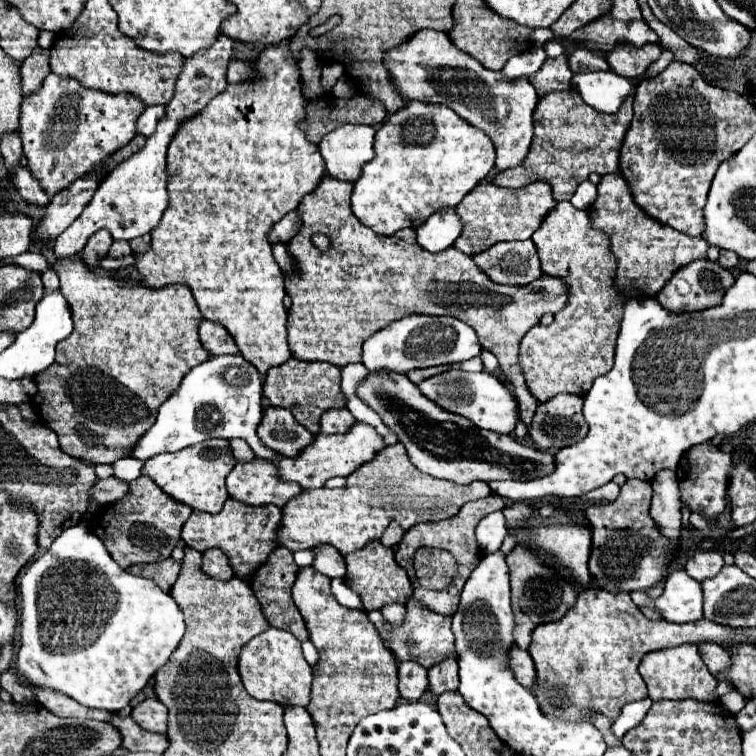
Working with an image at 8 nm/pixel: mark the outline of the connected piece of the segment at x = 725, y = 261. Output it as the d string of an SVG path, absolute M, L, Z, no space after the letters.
M719 250L719 264L723 268L737 268L739 266L739 256L733 250Z

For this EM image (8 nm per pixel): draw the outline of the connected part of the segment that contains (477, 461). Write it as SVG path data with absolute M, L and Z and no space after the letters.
M379 370L369 372L355 390L357 398L379 414L383 424L397 434L409 460L425 474L455 484L473 480L535 480L555 472L555 452L537 450L517 442L513 436L475 428L467 418L455 416L429 402L403 374Z

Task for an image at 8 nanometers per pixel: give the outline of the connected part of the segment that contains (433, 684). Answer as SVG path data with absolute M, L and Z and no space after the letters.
M447 656L429 668L429 690L433 690L435 694L443 694L447 690L457 688L459 688L457 660L453 656Z

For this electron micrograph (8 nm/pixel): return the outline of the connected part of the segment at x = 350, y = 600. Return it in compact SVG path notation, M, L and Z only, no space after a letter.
M335 578L331 580L331 591L336 600L342 606L363 610L363 604L358 594L355 594L349 586L345 586L342 578Z

